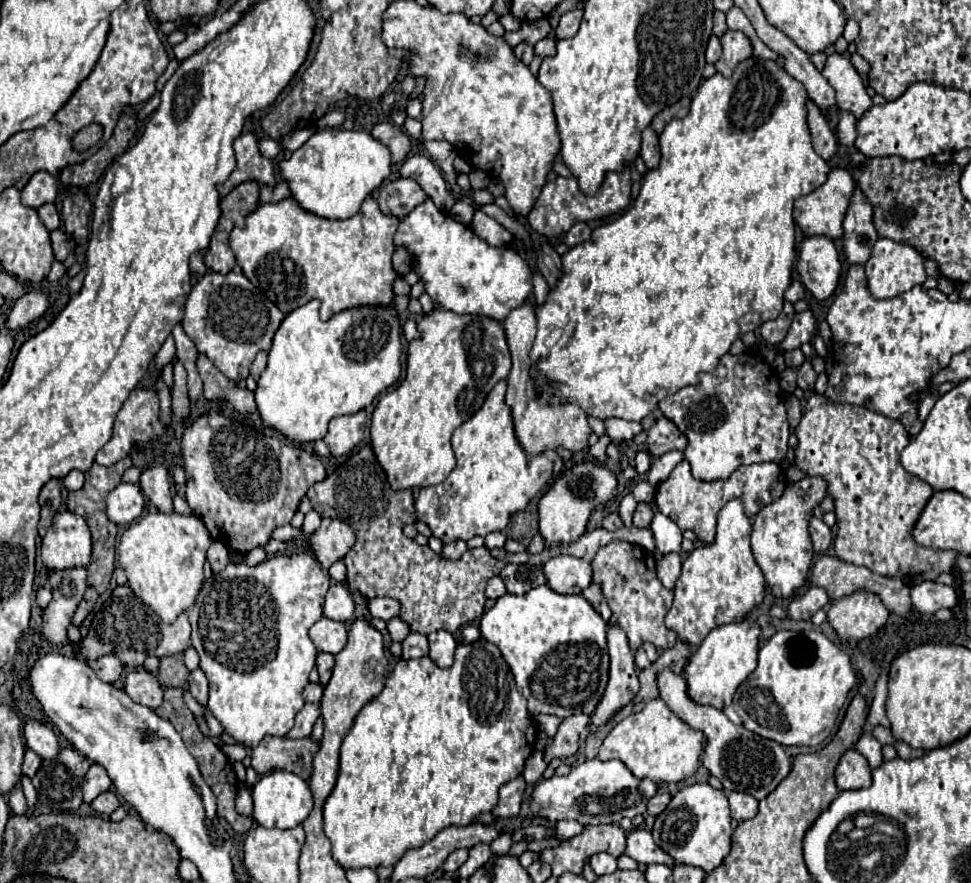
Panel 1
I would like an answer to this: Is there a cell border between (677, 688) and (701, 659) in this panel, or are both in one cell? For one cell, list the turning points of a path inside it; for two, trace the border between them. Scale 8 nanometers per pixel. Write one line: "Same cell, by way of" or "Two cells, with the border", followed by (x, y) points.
Two cells, with the border (682, 675), (687, 682), (687, 695), (689, 695), (689, 699), (692, 699), (697, 705), (710, 705), (724, 710)

